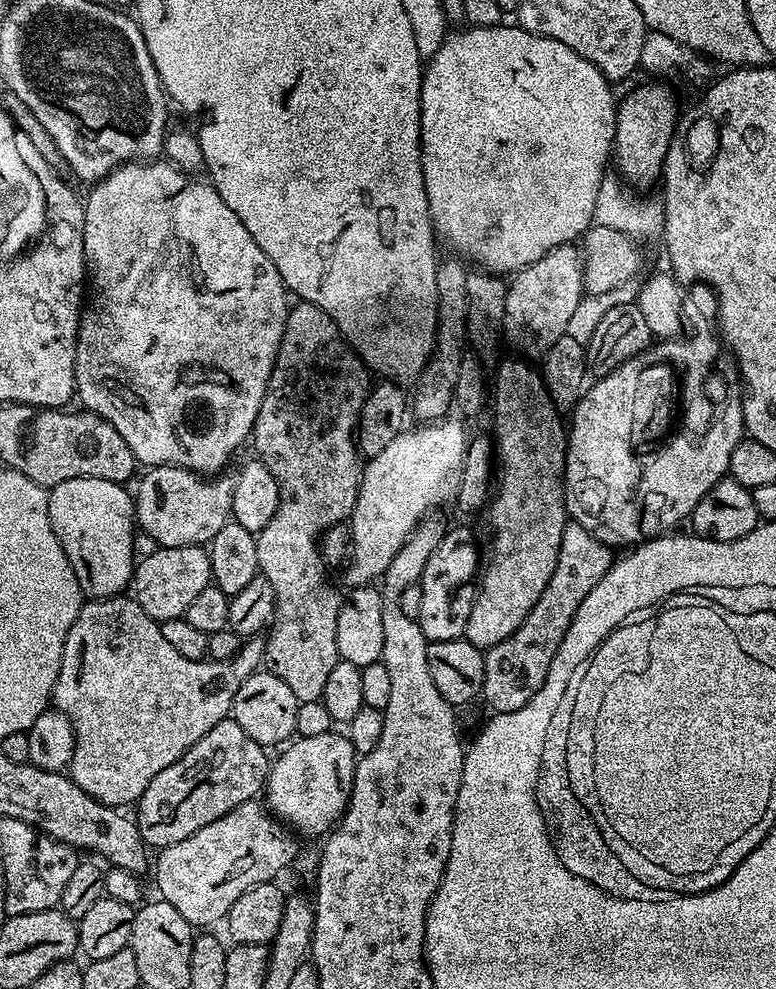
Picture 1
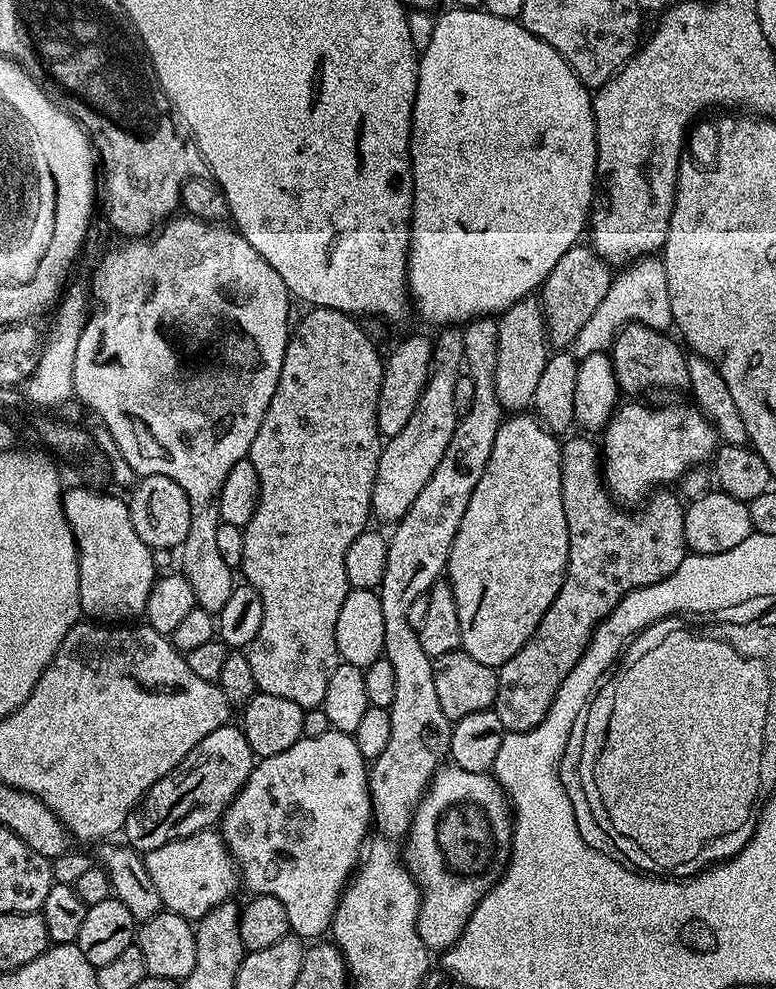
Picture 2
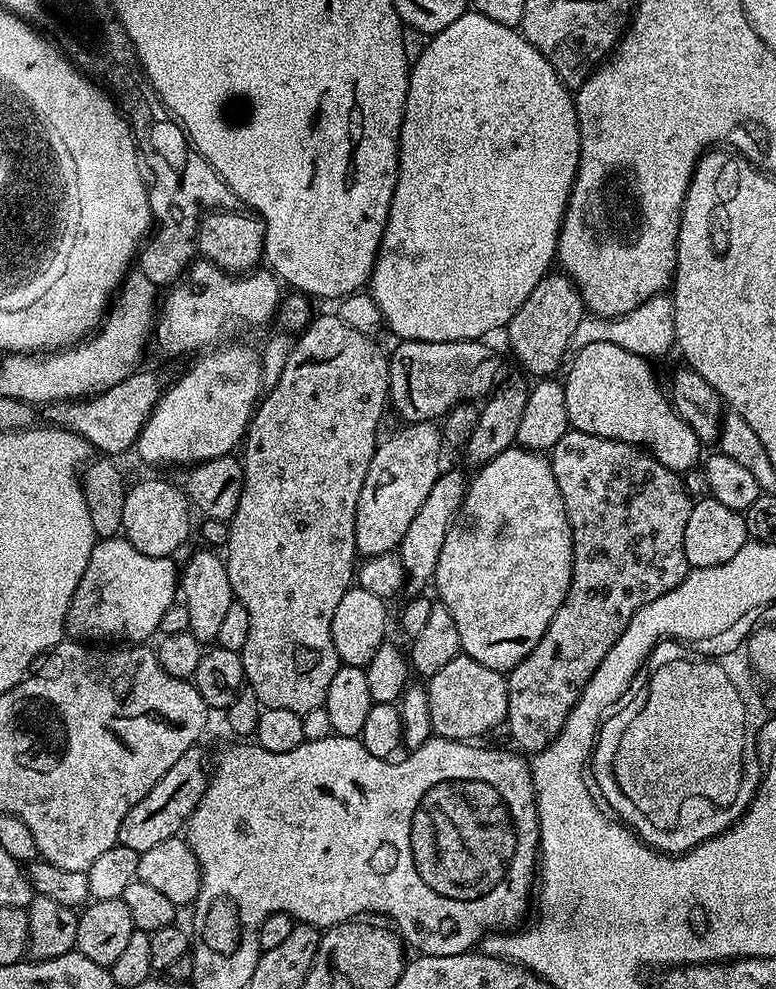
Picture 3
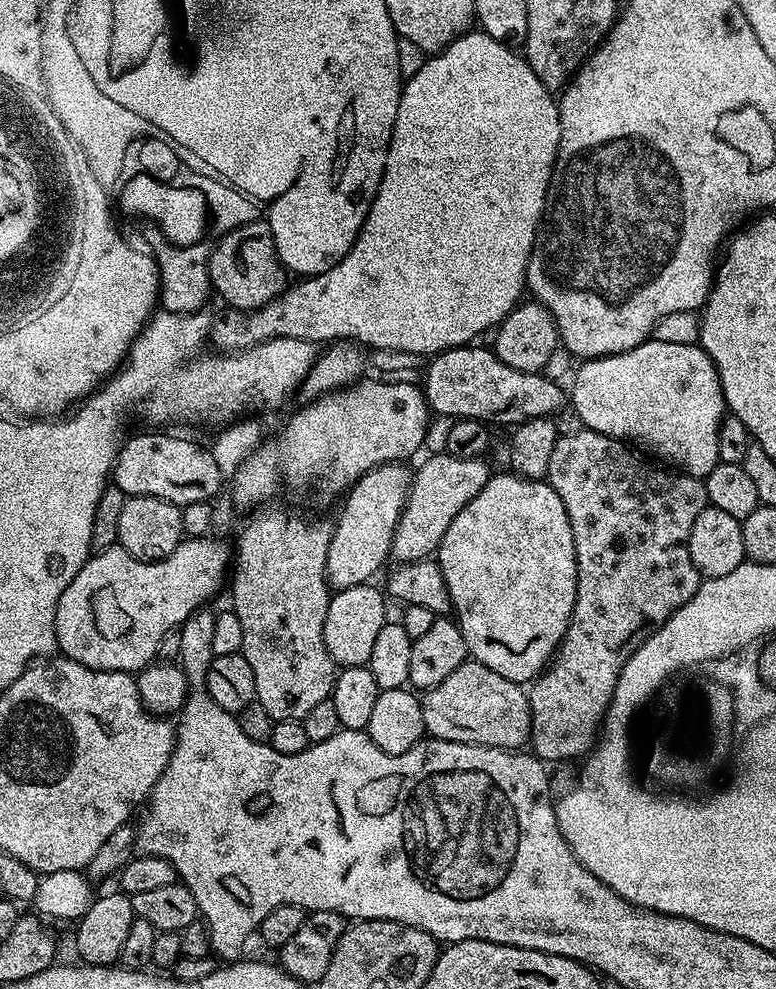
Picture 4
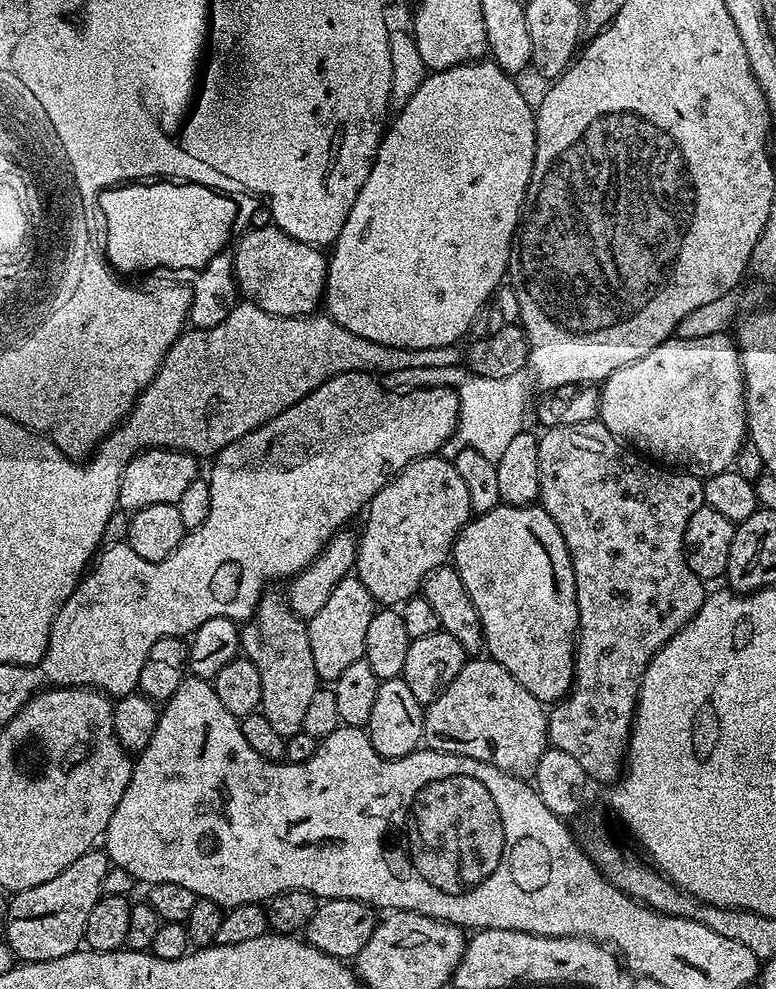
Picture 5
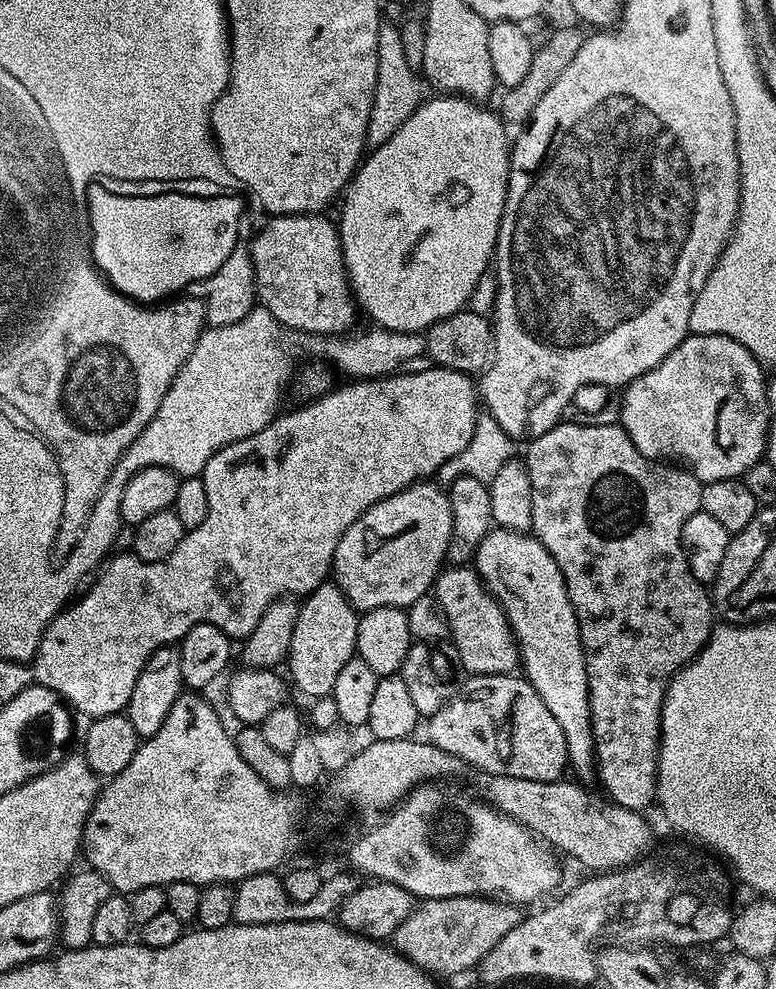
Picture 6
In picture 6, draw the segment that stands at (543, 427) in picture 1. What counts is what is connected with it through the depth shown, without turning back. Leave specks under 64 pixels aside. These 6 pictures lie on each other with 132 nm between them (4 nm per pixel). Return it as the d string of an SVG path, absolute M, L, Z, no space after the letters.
M497 527L480 543L480 549L476 551L474 557L474 567L488 591L500 603L500 609L506 614L512 635L516 638L518 660L522 665L523 675L532 683L534 690L538 690L538 698L546 702L546 710L554 714L558 726L562 726L562 735L566 737L568 762L571 771L576 771L575 779L588 782L584 780L596 776L596 743L588 697L586 658L580 641L580 627L576 621L574 606L570 602L562 570L558 570L558 562L554 562L550 550L546 550L546 546L542 546L542 542L538 542L535 536Z

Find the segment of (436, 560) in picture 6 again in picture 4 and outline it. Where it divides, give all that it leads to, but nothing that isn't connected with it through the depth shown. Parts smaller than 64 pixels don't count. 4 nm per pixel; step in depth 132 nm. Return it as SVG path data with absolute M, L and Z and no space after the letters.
M443 454L429 455L427 459L428 461L420 469L415 469L412 482L408 486L404 512L400 515L400 521L394 530L390 556L393 561L402 564L409 564L412 560L427 560L439 549L446 529L450 526L450 522L454 522L458 510L462 510L462 506L466 506L466 502L470 502L470 498L474 498L478 490L482 490L482 486L486 486L490 475L487 459L484 458L463 460L457 456Z

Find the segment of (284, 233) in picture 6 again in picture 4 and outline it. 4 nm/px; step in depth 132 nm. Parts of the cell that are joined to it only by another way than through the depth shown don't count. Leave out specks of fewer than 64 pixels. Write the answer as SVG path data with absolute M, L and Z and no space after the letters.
M253 218L248 224L240 224L216 241L208 260L208 277L213 293L221 296L227 307L255 312L266 306L286 287L286 269L276 257L276 243L272 241L271 223Z

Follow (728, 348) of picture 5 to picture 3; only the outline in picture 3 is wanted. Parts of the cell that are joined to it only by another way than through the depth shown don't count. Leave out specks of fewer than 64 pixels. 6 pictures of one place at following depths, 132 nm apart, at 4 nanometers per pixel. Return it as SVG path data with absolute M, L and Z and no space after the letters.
M608 340L585 344L579 351L576 357L571 357L568 377L562 380L568 422L575 431L643 446L657 462L677 474L685 474L701 463L700 439L672 409L665 389L664 392L660 389L645 357L622 350L622 346Z

